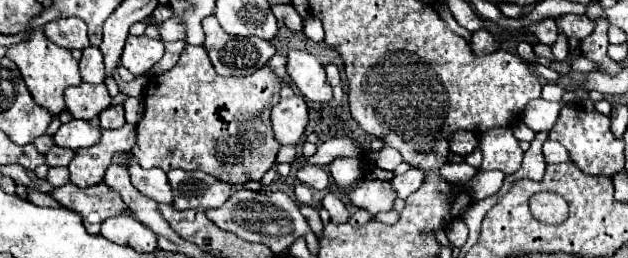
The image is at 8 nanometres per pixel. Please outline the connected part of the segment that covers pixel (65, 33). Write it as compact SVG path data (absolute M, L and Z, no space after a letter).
M77 17L60 18L45 24L45 36L55 44L63 44L67 46L67 50L73 48L87 48L89 42L89 34L87 34L87 26L81 19Z

